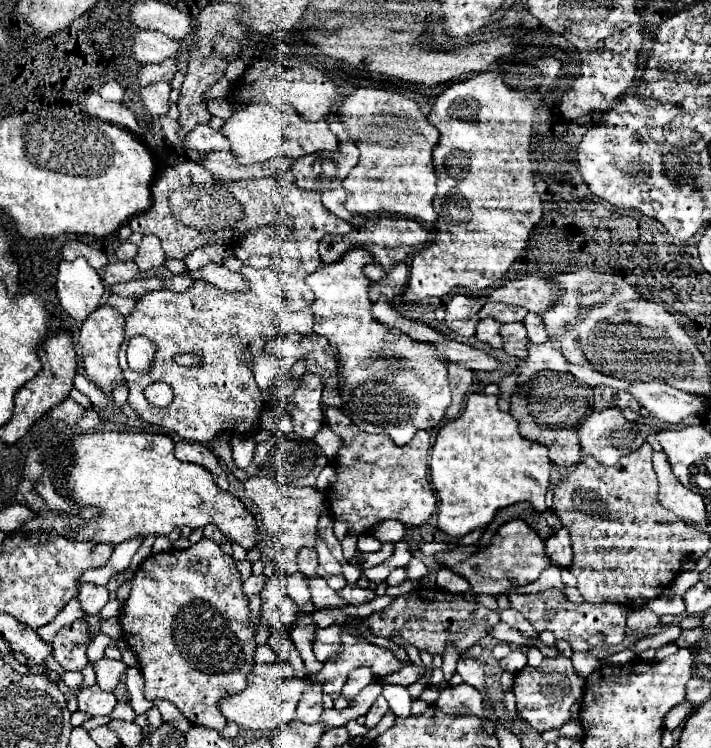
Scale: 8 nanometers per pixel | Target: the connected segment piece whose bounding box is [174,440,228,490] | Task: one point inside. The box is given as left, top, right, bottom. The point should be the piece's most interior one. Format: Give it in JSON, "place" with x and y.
{"place":[200,454]}

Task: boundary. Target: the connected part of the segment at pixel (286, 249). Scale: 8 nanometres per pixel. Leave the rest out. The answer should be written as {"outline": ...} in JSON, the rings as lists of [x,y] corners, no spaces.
{"outline":[[[180,162],[180,164],[164,168],[164,172],[154,180],[154,184],[152,184],[152,206],[142,214],[132,216],[128,220],[128,226],[134,232],[158,236],[166,256],[182,260],[188,252],[192,252],[194,248],[206,246],[206,244],[236,246],[248,230],[258,228],[258,226],[266,226],[266,224],[276,224],[276,222],[280,226],[284,226],[284,230],[290,234],[290,240],[280,244],[280,250],[276,254],[274,270],[280,274],[280,282],[284,286],[284,290],[288,292],[288,298],[292,300],[288,310],[302,310],[304,306],[308,306],[312,302],[312,294],[310,294],[308,286],[304,284],[304,280],[306,280],[308,274],[312,274],[322,264],[320,254],[318,254],[320,240],[324,238],[324,234],[346,234],[346,232],[352,230],[352,226],[348,222],[340,220],[338,216],[334,216],[330,210],[326,210],[322,206],[322,200],[320,200],[318,192],[300,190],[292,182],[276,180],[276,178],[254,178],[254,180],[242,180],[242,182],[218,182],[218,180],[212,178],[210,172],[204,172],[204,166],[200,166],[196,162]]]}

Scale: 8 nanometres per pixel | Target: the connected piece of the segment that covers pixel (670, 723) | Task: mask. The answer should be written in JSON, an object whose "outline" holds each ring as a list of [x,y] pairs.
{"outline":[[[682,702],[682,704],[678,704],[676,708],[672,708],[670,712],[668,712],[668,716],[666,716],[666,730],[676,730],[682,722],[684,722],[684,718],[686,716],[690,716],[692,714],[692,706],[690,704],[686,704],[686,702]]]}

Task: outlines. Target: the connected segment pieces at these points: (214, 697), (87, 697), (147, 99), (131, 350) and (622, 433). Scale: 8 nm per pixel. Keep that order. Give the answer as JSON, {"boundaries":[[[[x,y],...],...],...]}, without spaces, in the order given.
{"boundaries":[[[[202,538],[188,550],[168,550],[148,556],[130,580],[130,596],[120,606],[122,638],[130,650],[138,656],[138,666],[144,676],[144,698],[146,700],[170,700],[194,726],[208,726],[222,730],[226,718],[218,710],[220,696],[236,694],[246,686],[248,672],[254,666],[254,628],[246,626],[250,610],[242,592],[240,572],[230,554],[224,554],[220,546]]],[[[96,684],[78,694],[78,710],[88,712],[92,716],[106,716],[114,710],[114,706],[116,696],[112,692],[100,690]]],[[[160,80],[160,82],[154,82],[154,84],[148,84],[146,88],[142,88],[140,96],[142,96],[142,102],[146,106],[146,110],[152,114],[152,116],[164,116],[168,112],[168,96],[170,96],[170,84]]],[[[136,336],[128,344],[128,364],[134,372],[146,374],[156,358],[156,344],[146,336]]],[[[596,410],[578,426],[578,440],[586,454],[604,466],[612,466],[640,446],[634,430],[634,424],[628,422],[620,410]]]]}

